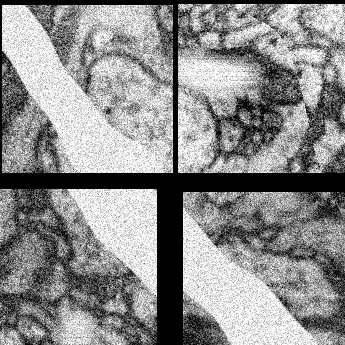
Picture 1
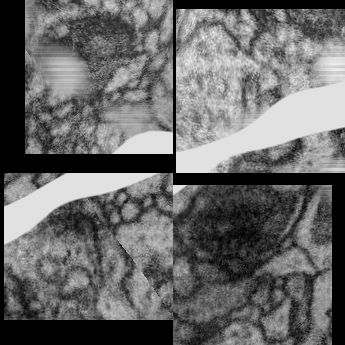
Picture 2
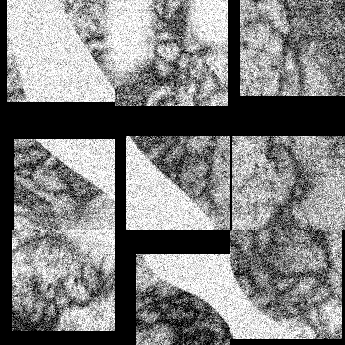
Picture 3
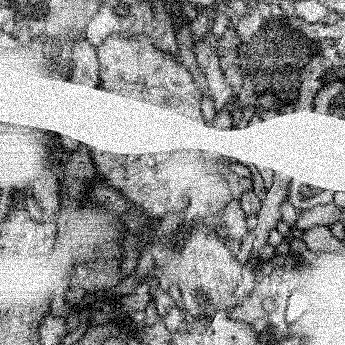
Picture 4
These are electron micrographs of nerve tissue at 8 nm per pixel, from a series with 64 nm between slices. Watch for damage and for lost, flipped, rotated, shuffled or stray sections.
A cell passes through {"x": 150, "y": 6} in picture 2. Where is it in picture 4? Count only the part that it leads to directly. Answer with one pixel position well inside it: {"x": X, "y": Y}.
{"x": 199, "y": 28}

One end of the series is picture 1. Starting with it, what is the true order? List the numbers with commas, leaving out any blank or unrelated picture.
1, 3, 4, 2

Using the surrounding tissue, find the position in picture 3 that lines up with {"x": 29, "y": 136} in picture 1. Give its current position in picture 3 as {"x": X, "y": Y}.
{"x": 308, "y": 85}

